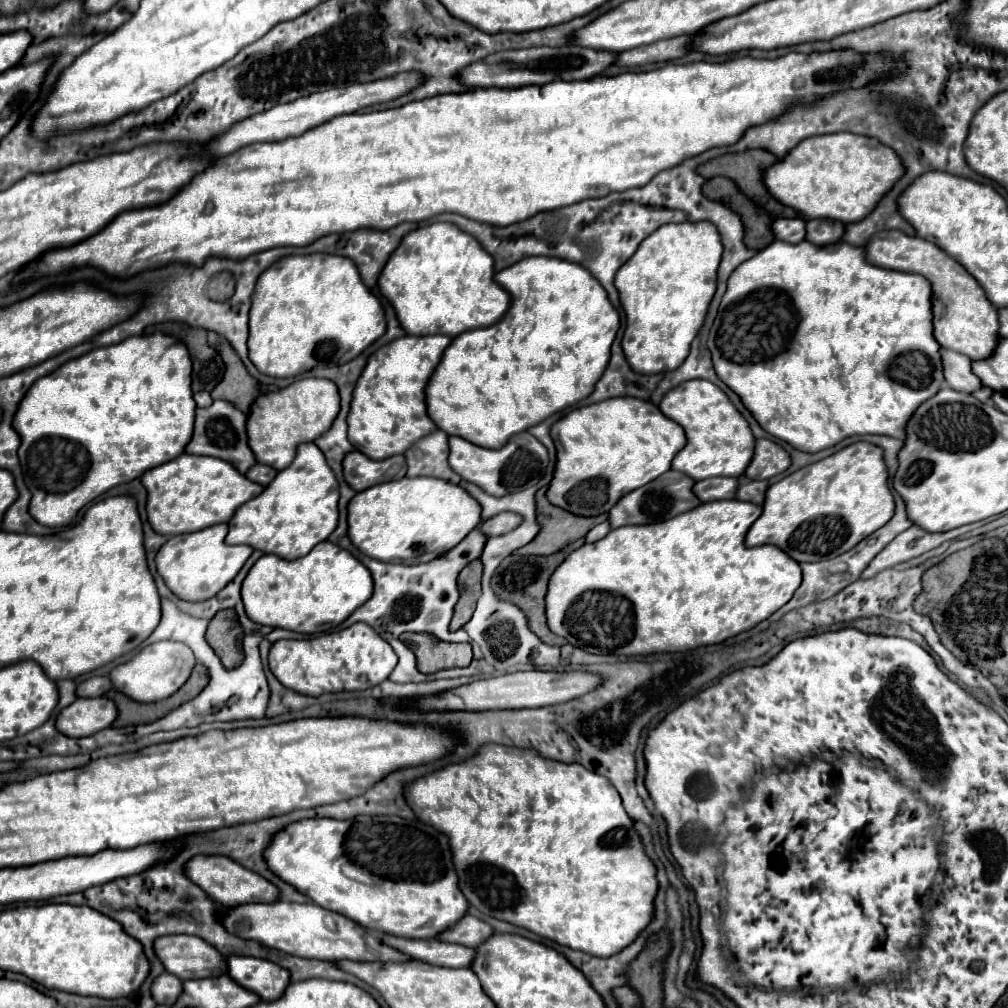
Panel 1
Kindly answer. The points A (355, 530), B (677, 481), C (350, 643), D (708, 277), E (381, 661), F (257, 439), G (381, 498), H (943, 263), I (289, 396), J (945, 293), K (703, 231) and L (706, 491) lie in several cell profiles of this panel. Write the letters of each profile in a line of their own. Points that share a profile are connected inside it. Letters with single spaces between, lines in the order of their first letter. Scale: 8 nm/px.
A G
B
C E
D K
F I
H J
L

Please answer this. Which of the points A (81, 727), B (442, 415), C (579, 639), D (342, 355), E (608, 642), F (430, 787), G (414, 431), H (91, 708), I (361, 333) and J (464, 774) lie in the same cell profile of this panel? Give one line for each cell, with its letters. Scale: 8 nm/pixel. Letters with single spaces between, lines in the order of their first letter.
A H
B
C E
D I
F J
G

